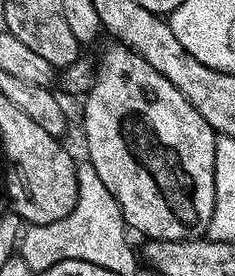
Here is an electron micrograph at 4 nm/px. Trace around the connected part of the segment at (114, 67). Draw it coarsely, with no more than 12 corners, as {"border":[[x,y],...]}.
{"border":[[128,47],[82,99],[87,162],[145,240],[207,236],[216,132]]}

